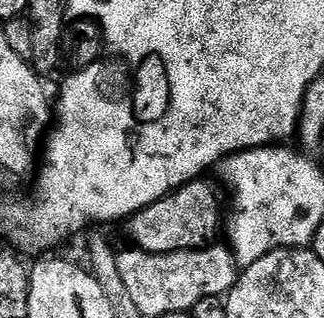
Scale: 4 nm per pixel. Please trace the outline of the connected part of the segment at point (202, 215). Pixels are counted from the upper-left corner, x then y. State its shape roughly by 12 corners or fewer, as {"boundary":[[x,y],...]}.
{"boundary":[[201,177],[127,220],[131,246],[204,251],[222,235],[221,188]]}

